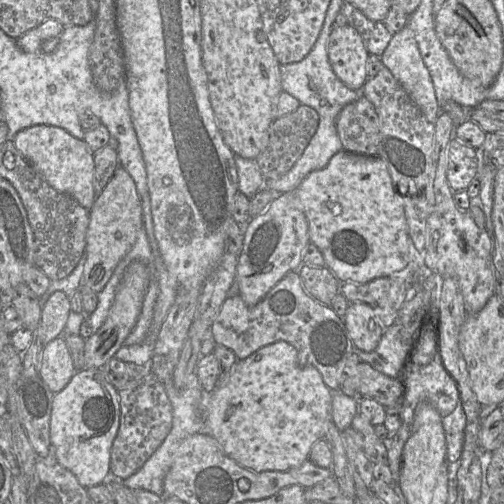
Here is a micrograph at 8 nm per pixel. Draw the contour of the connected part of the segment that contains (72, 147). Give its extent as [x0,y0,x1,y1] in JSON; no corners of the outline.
[12,125,97,210]

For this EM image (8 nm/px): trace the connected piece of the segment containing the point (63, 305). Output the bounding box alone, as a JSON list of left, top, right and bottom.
[34,291,70,346]

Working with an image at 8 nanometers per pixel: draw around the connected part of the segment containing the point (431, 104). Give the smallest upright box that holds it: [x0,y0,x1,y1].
[380,25,441,123]

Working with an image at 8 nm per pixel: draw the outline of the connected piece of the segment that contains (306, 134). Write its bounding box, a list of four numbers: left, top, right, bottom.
[255,104,318,182]

